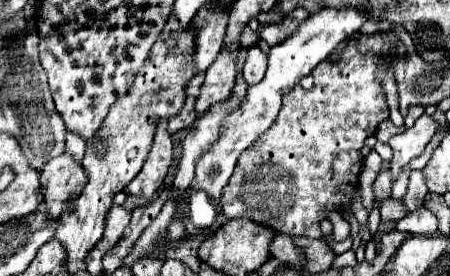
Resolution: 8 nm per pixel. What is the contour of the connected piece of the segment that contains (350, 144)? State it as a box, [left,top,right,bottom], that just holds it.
[221,38,407,238]

